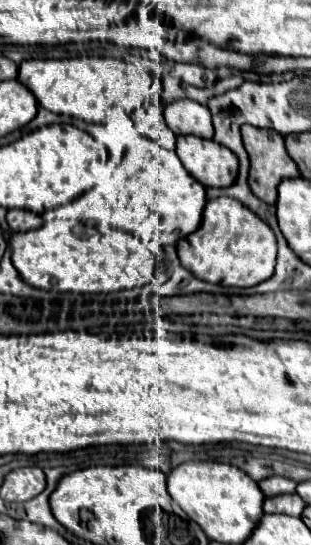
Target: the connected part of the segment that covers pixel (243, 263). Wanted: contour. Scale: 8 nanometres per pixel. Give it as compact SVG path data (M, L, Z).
M221 196L207 202L199 230L179 240L177 254L183 268L199 280L221 286L251 288L273 276L277 264L277 240L273 230L247 206Z

